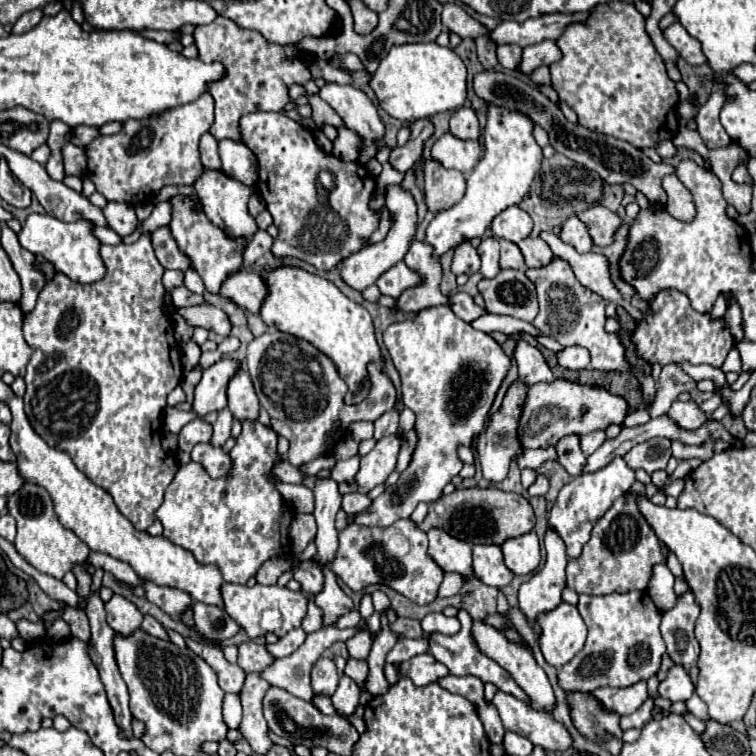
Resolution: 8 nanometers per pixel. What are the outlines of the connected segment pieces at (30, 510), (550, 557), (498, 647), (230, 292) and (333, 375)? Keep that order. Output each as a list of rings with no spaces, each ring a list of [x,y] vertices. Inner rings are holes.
[[[25,483],[15,495],[7,499],[7,511],[17,521],[17,537],[15,537],[17,551],[27,559],[27,563],[31,563],[41,573],[61,579],[77,563],[87,561],[91,549],[73,531],[67,531],[59,523],[53,499],[51,495],[47,495],[47,491],[43,491],[43,487],[35,483]]]
[[[551,527],[545,531],[545,549],[545,567],[519,589],[519,607],[535,633],[539,633],[535,617],[541,611],[555,609],[561,603],[561,589],[565,587],[567,551],[563,539]]]
[[[483,619],[479,621],[473,621],[473,627],[471,627],[471,635],[479,647],[479,651],[483,651],[487,657],[491,657],[493,661],[497,661],[505,671],[511,673],[511,677],[517,681],[517,685],[531,697],[531,707],[533,709],[541,709],[541,711],[551,711],[553,705],[555,705],[555,695],[553,695],[553,689],[549,685],[549,679],[545,675],[545,671],[535,663],[535,657],[531,651],[527,651],[525,647],[521,647],[519,643],[513,643],[509,641],[499,629],[495,629],[493,625],[485,623]]]
[[[241,267],[239,271],[225,277],[219,295],[223,299],[231,299],[249,313],[259,315],[259,303],[263,301],[263,279],[259,279],[255,271]]]
[[[269,327],[267,333],[251,341],[247,349],[247,367],[255,393],[271,417],[273,431],[289,441],[287,461],[295,467],[331,453],[339,441],[337,435],[345,435],[351,423],[379,419],[393,409],[397,397],[389,375],[377,363],[369,363],[369,393],[361,403],[349,405],[345,401],[347,385],[339,377],[335,363],[305,339],[275,327]]]

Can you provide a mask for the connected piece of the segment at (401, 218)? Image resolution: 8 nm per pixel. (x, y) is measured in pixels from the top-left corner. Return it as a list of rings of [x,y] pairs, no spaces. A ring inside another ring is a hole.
[[[389,187],[389,189],[387,189],[387,195],[385,195],[385,205],[387,205],[387,209],[393,213],[393,217],[395,217],[395,223],[391,225],[387,237],[385,237],[381,243],[367,245],[367,247],[363,247],[359,253],[353,253],[353,255],[349,255],[347,259],[343,259],[343,265],[341,265],[339,275],[341,275],[341,279],[343,279],[349,287],[353,287],[355,291],[367,289],[369,285],[375,283],[375,279],[377,279],[381,273],[385,273],[385,271],[391,269],[397,261],[401,261],[401,259],[405,257],[405,253],[407,253],[407,249],[409,249],[413,237],[415,237],[417,207],[415,207],[413,197],[411,197],[407,191],[403,191],[401,187]]]

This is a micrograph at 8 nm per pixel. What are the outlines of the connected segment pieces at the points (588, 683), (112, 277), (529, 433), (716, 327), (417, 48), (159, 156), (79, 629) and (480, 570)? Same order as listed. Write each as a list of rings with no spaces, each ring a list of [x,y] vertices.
[[[627,591],[627,593],[607,593],[607,595],[579,595],[577,609],[579,609],[579,613],[581,613],[585,625],[587,625],[589,635],[587,635],[585,647],[583,647],[583,649],[581,649],[569,663],[567,663],[567,665],[563,665],[563,667],[559,669],[559,673],[557,673],[557,681],[559,681],[559,685],[561,685],[561,689],[563,689],[565,693],[591,693],[591,691],[595,691],[595,689],[599,689],[599,687],[629,687],[629,685],[639,683],[641,679],[647,681],[649,677],[653,677],[653,675],[659,673],[661,655],[665,653],[665,643],[663,643],[663,637],[661,637],[661,633],[659,633],[661,611],[655,607],[655,603],[653,603],[653,599],[649,597],[647,591]]]
[[[143,235],[137,243],[133,245],[101,245],[101,259],[107,267],[107,273],[103,279],[95,281],[95,283],[89,283],[89,285],[77,285],[77,283],[71,283],[71,279],[67,279],[67,275],[55,275],[45,287],[43,291],[39,293],[39,299],[37,299],[37,305],[31,313],[25,315],[25,321],[23,321],[23,333],[25,333],[25,339],[27,343],[33,347],[33,355],[31,355],[31,361],[27,365],[27,373],[25,373],[25,395],[23,395],[23,401],[25,401],[25,411],[27,411],[27,417],[29,417],[29,423],[31,427],[35,429],[35,433],[49,445],[49,447],[55,447],[55,449],[61,449],[65,453],[69,453],[69,457],[73,459],[75,467],[91,481],[95,483],[97,487],[103,487],[113,499],[115,499],[115,505],[119,507],[119,511],[139,529],[139,531],[147,531],[147,527],[155,521],[155,511],[159,509],[159,505],[163,503],[163,493],[165,489],[169,487],[171,479],[175,477],[175,471],[179,469],[177,461],[163,451],[161,447],[161,435],[163,435],[163,409],[167,407],[167,395],[169,391],[173,391],[181,377],[183,377],[183,367],[181,367],[181,349],[179,349],[179,343],[175,341],[175,335],[173,335],[173,325],[171,325],[171,319],[167,315],[167,309],[165,309],[165,301],[163,301],[163,295],[165,295],[165,289],[163,289],[163,283],[161,283],[161,277],[163,277],[163,265],[159,263],[159,259],[155,257],[155,251],[151,247],[151,239],[147,235]]]
[[[555,379],[551,383],[537,383],[529,387],[523,415],[519,421],[519,435],[525,449],[555,445],[565,435],[587,435],[597,429],[605,429],[611,423],[623,423],[629,407],[619,395],[609,393],[603,387],[581,385],[567,379]]]
[[[663,289],[659,293],[653,295],[655,299],[649,303],[651,305],[651,311],[643,313],[643,319],[637,323],[637,347],[639,347],[639,353],[643,357],[645,363],[649,365],[667,365],[667,363],[691,363],[691,365],[701,365],[701,363],[707,363],[707,365],[713,365],[713,367],[721,367],[727,353],[733,349],[735,345],[735,339],[727,327],[727,323],[723,319],[713,319],[711,313],[699,313],[691,307],[687,295],[683,295],[681,291],[677,289]]]
[[[437,43],[395,45],[371,75],[369,85],[383,111],[399,121],[411,123],[421,117],[463,107],[467,97],[467,69],[461,57],[449,47],[439,47]]]
[[[203,93],[195,103],[151,115],[147,119],[127,119],[115,135],[99,135],[87,147],[87,177],[107,201],[137,205],[153,199],[153,191],[165,185],[193,185],[201,175],[199,139],[213,125],[215,101]]]
[[[65,607],[63,615],[61,615],[69,627],[71,627],[71,635],[75,635],[77,639],[83,639],[87,641],[89,639],[89,619],[87,615],[81,611],[81,609],[73,609],[73,607]]]
[[[473,545],[473,569],[485,585],[497,589],[503,589],[513,579],[511,571],[503,563],[499,545]]]

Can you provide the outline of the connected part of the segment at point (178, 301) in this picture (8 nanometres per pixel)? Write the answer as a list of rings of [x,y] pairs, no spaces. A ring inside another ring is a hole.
[[[177,287],[171,291],[171,299],[175,307],[193,307],[193,305],[203,305],[205,297],[203,295],[195,295],[191,291],[187,291],[187,287]]]

